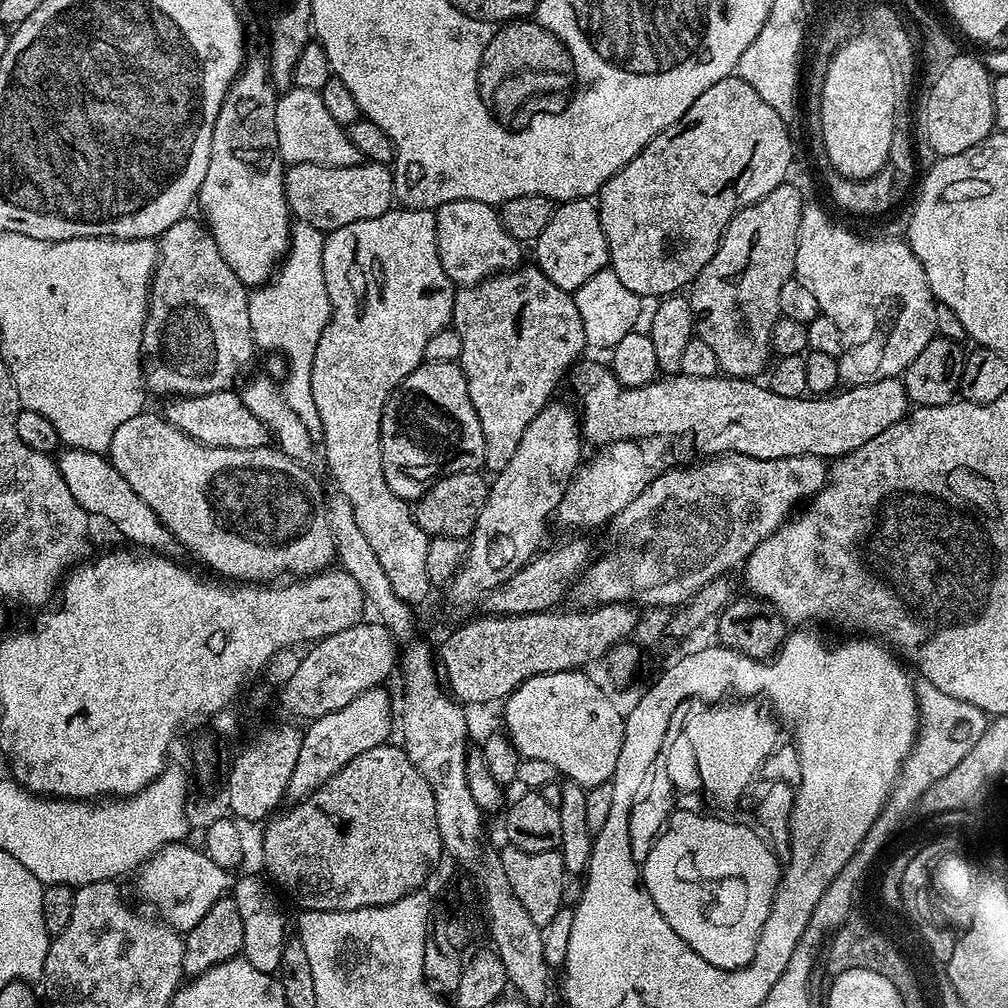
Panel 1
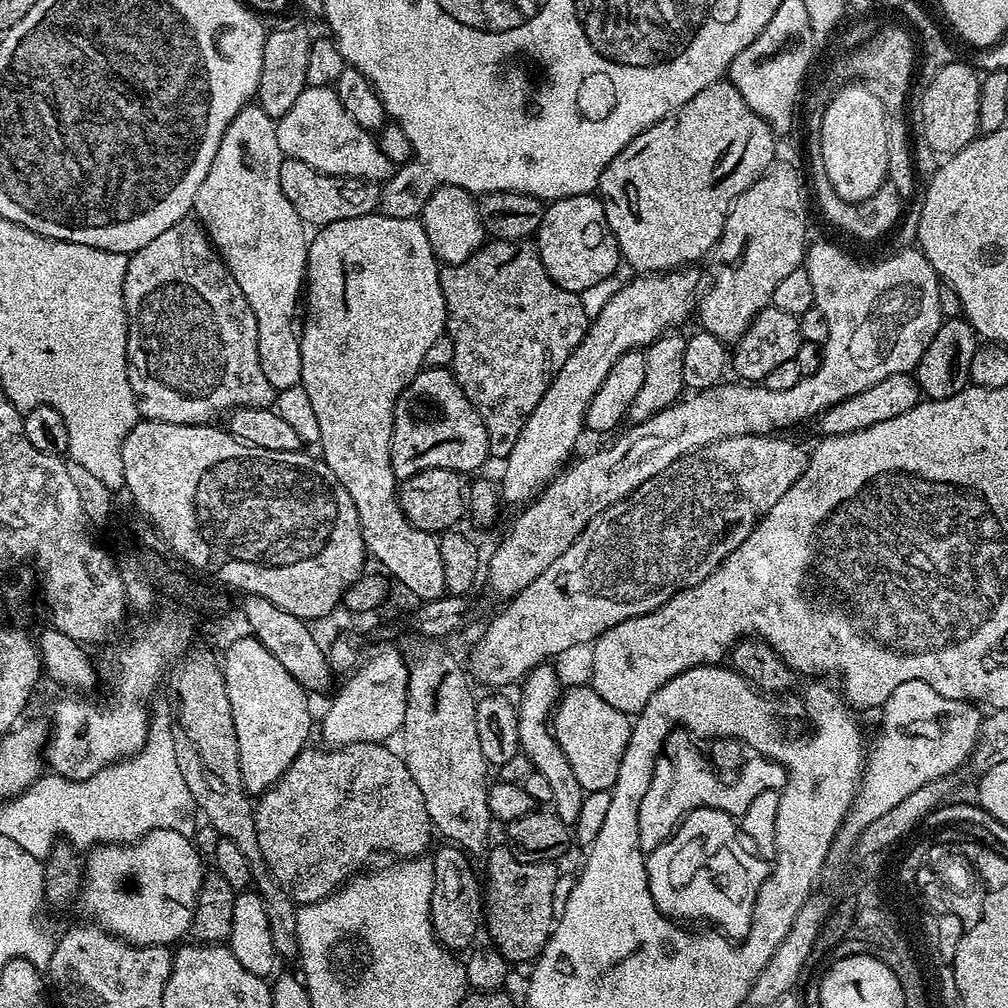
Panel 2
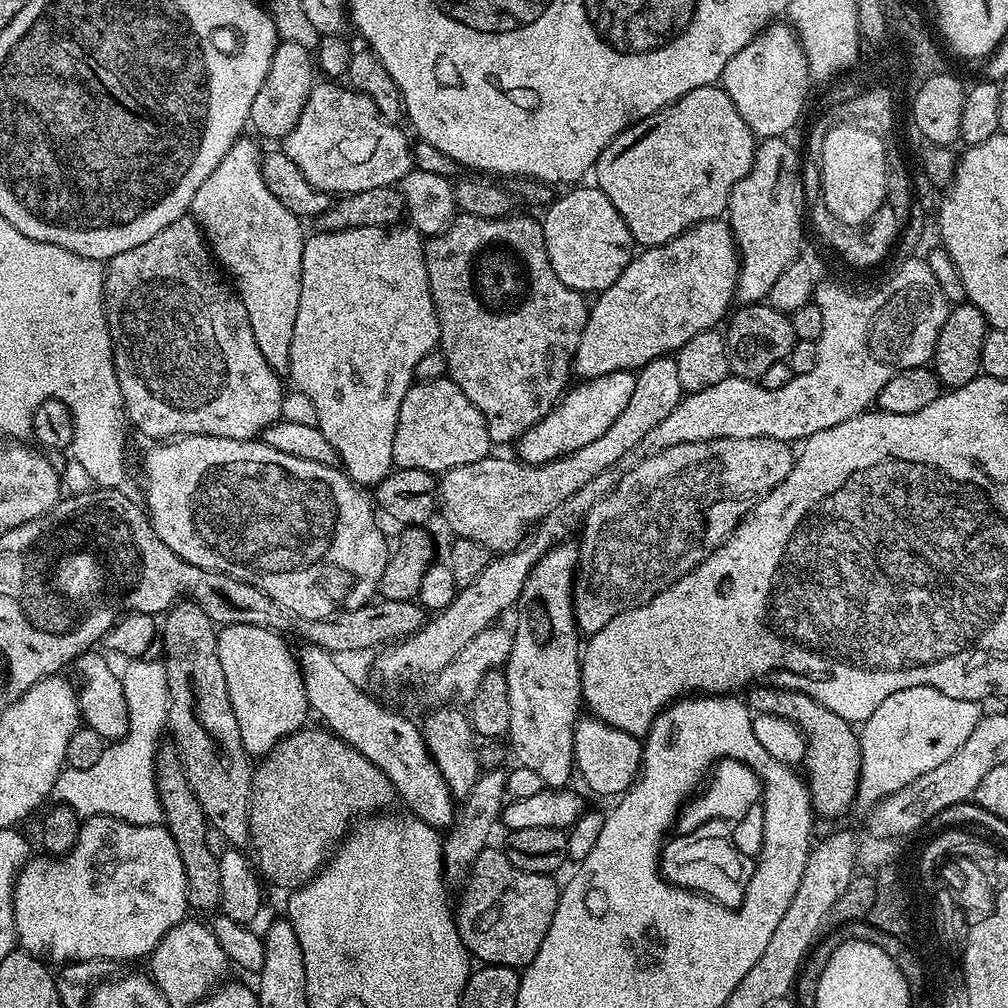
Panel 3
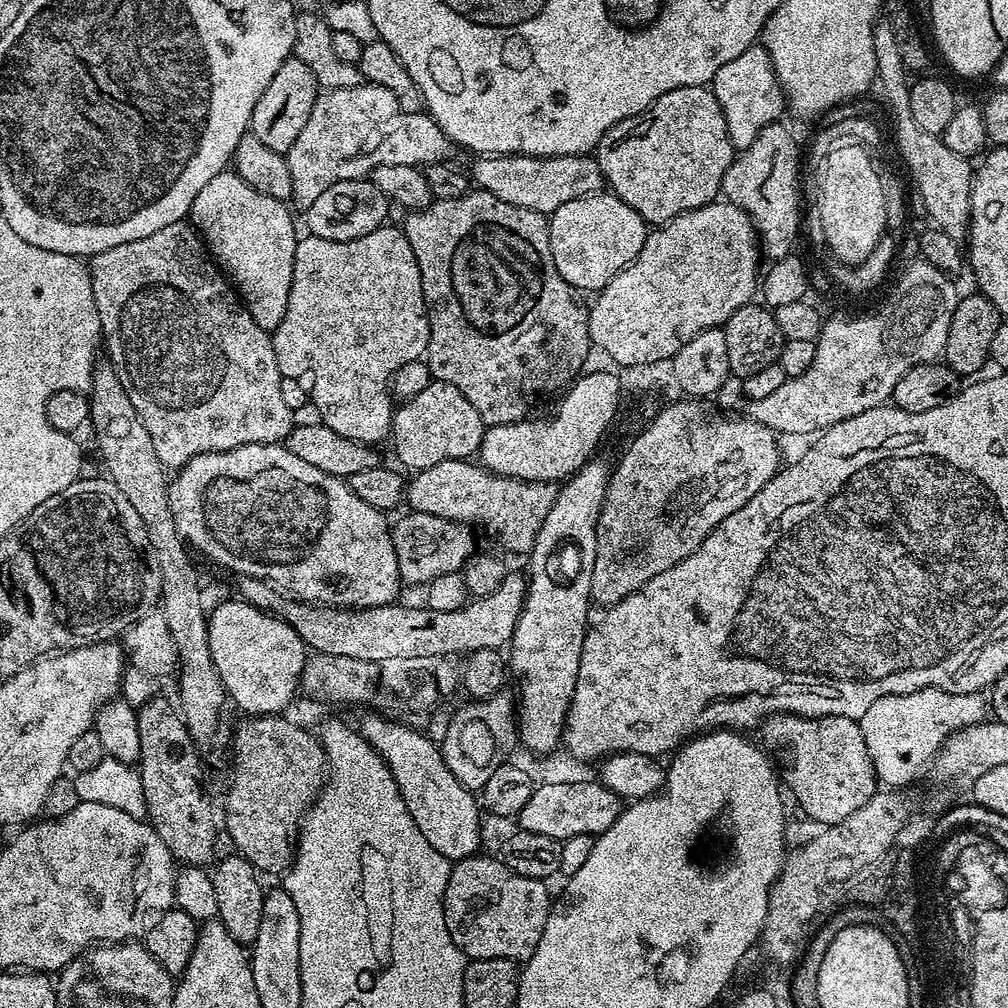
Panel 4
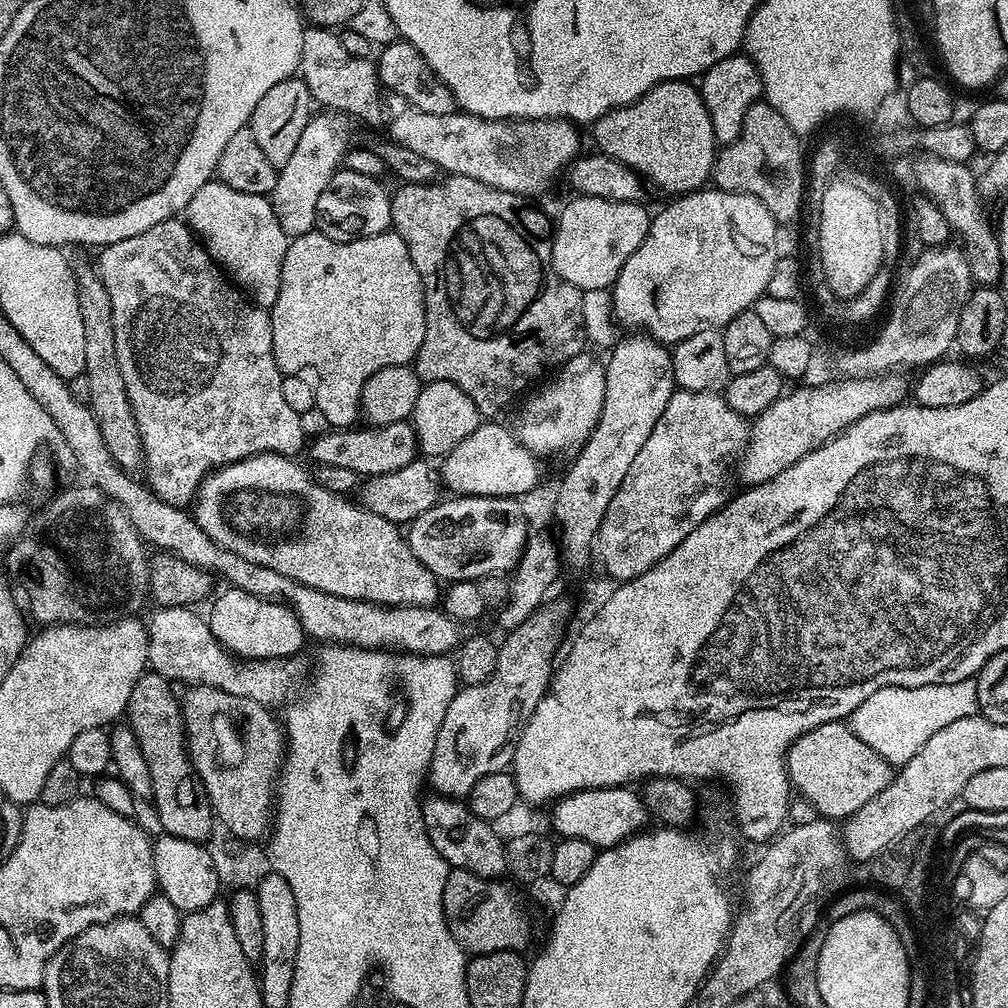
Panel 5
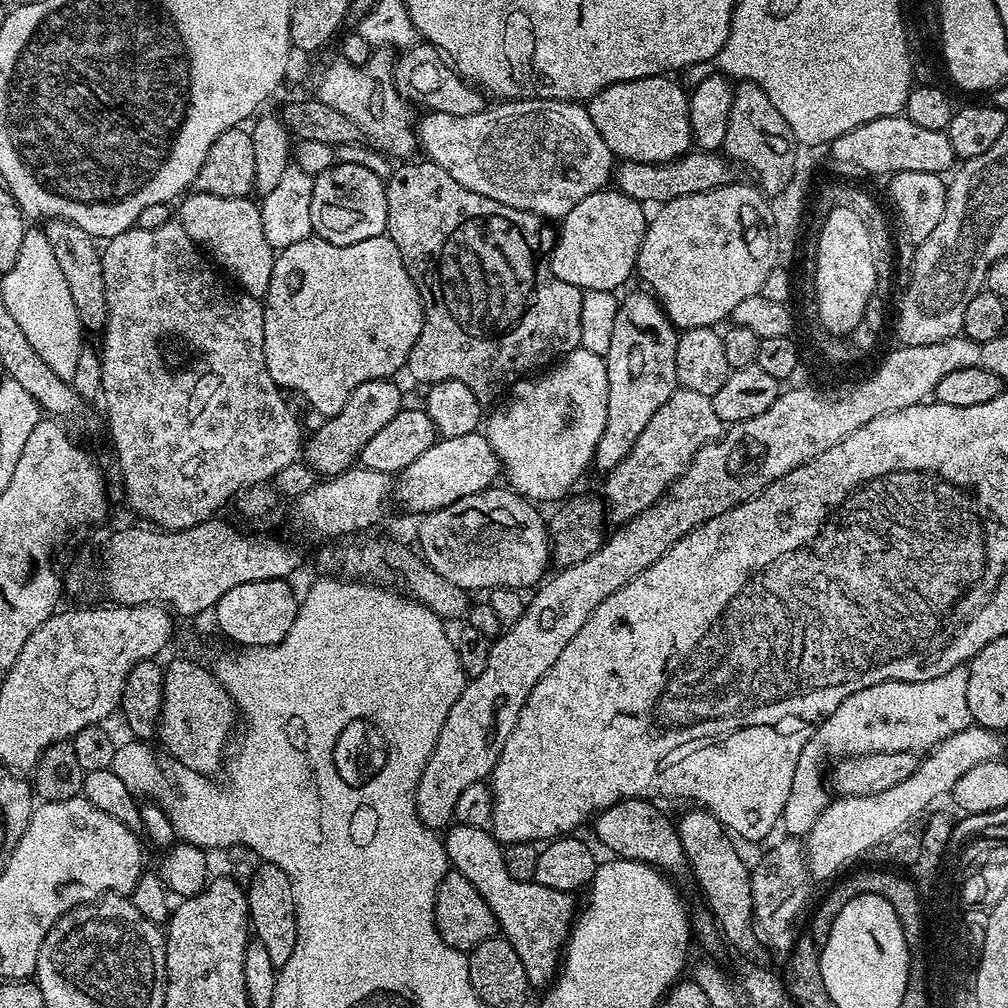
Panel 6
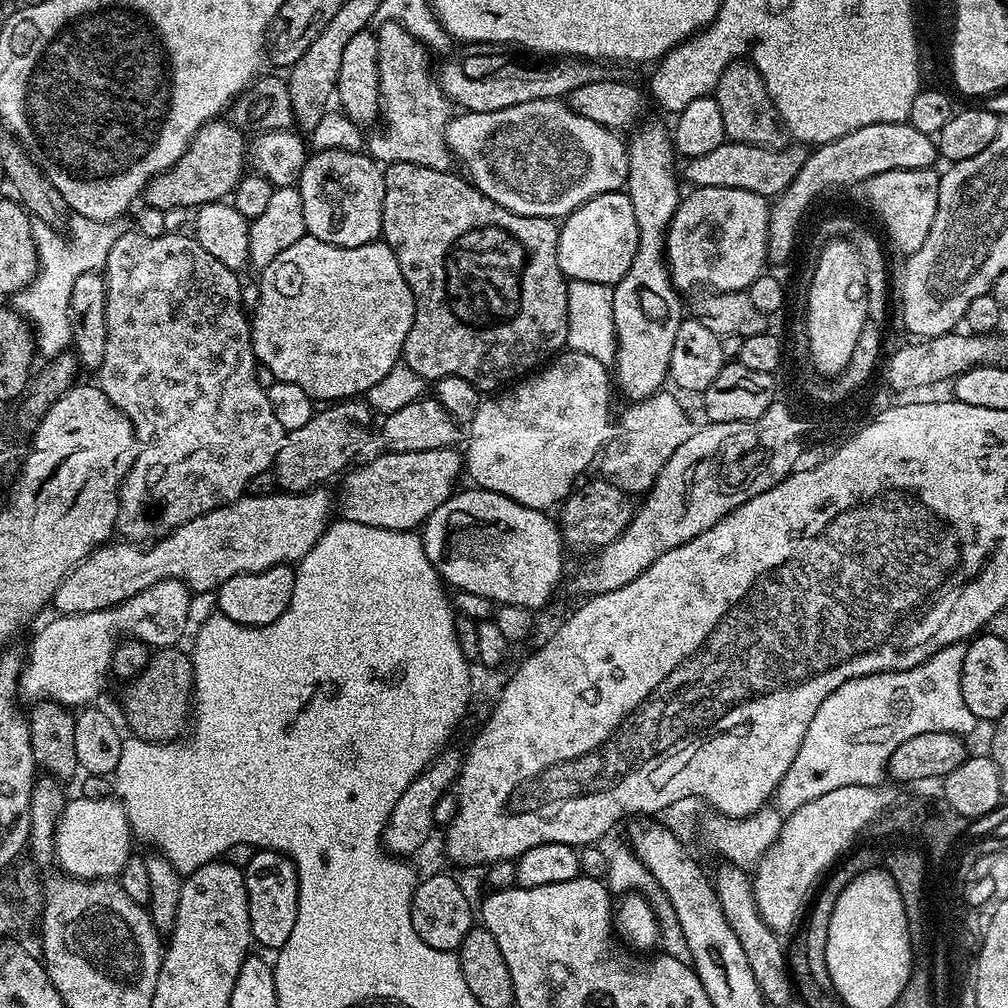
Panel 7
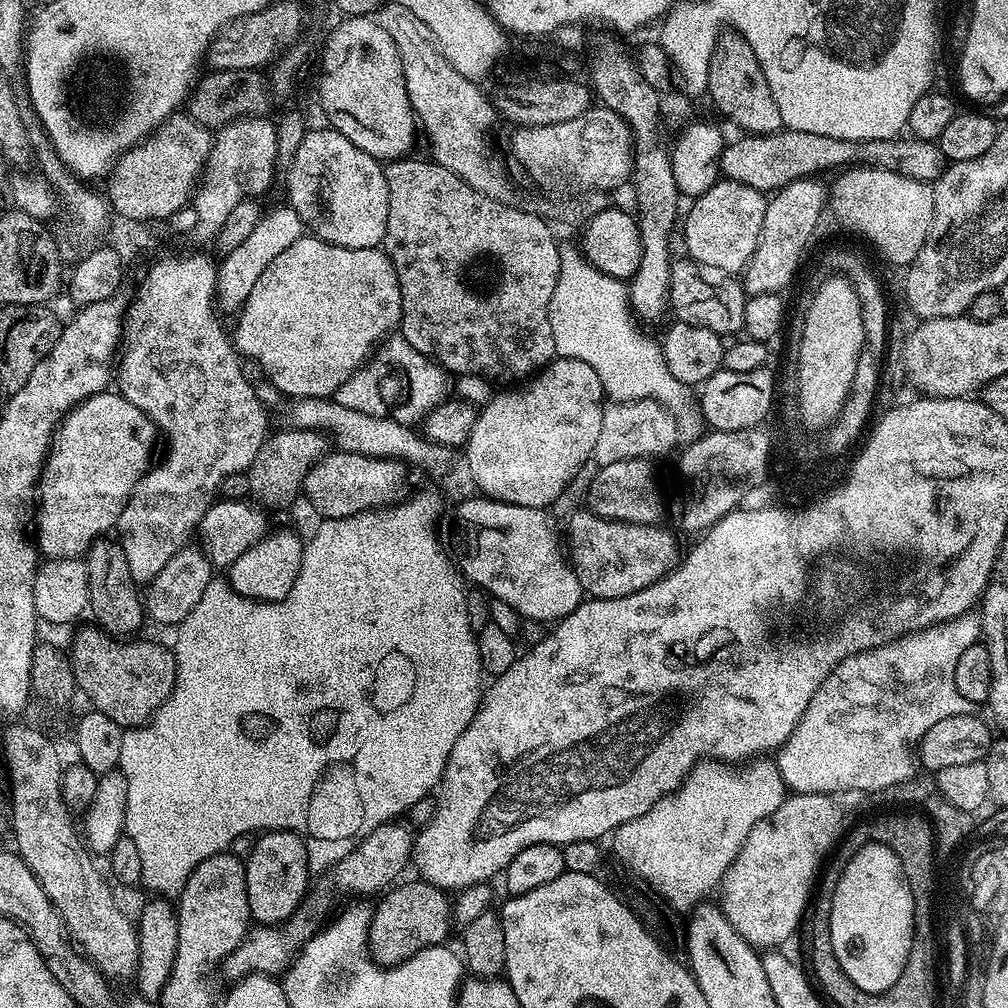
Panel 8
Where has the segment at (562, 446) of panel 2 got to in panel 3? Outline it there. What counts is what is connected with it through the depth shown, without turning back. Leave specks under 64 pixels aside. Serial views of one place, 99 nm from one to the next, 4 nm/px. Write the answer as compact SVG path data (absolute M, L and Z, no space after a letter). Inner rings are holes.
M717 218L715 220L707 220L701 224L694 224L691 228L687 228L682 234L678 234L678 238L674 238L670 242L637 251L626 266L626 270L622 270L618 282L614 282L614 286L610 286L605 292L599 293L599 295L591 301L588 321L582 330L582 342L576 351L576 359L574 361L575 375L589 380L595 376L610 374L611 372L639 370L646 362L650 362L654 358L675 354L681 346L686 342L690 342L690 338L694 338L694 334L702 334L703 332L715 329L717 327L716 323L722 318L724 320L733 307L734 295L736 293L736 274L738 271L739 261L736 237L732 235L732 229L729 228L727 219L724 218Z

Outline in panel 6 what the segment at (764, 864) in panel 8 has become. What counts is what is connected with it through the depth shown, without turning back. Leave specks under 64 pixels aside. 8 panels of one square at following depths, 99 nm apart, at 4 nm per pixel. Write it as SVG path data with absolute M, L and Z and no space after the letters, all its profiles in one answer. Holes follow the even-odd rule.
M969 726L958 734L940 741L921 759L920 765L898 786L865 796L840 796L836 801L825 803L822 814L814 822L806 837L806 859L808 870L816 875L826 876L835 871L846 859L851 859L857 852L863 851L868 844L876 843L880 836L887 835L899 827L908 816L927 813L939 796L947 797L954 782L987 760L999 760L1005 754L1004 744L1000 741L1001 733L991 728Z

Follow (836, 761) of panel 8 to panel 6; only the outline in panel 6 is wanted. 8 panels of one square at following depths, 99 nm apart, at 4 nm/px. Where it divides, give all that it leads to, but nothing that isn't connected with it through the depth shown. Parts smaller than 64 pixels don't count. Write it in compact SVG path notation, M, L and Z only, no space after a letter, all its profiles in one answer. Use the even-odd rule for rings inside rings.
M959 664L954 670L946 670L938 678L930 678L926 682L898 682L887 680L881 684L870 686L866 690L858 690L842 702L834 714L824 717L816 725L816 733L806 742L802 754L798 758L798 766L794 766L794 782L790 782L790 798L786 798L786 806L780 815L780 824L787 835L792 838L807 837L808 831L814 826L818 814L822 814L826 797L826 768L824 759L827 756L843 758L845 756L865 756L875 752L914 752L920 748L931 750L940 741L950 738L950 734L958 734L972 724L970 706L966 706L966 682L968 681L968 665Z

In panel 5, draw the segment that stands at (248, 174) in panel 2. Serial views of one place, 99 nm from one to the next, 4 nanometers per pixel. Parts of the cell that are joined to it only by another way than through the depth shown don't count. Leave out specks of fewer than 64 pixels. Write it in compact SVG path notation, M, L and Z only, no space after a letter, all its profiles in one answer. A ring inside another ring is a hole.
M213 178L194 193L186 209L186 223L203 244L208 255L220 265L229 280L254 304L270 310L282 286L282 262L290 237L278 226L278 218L268 196L242 194L230 190L219 178Z

